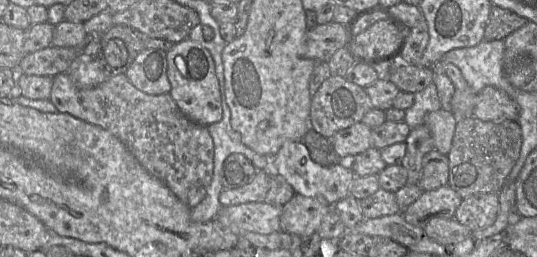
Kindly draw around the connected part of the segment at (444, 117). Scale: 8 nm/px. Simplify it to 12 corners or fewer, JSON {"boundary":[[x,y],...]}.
{"boundary":[[442,108],[425,115],[439,153],[450,152],[457,122]]}

